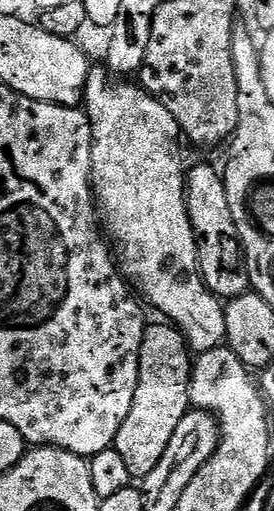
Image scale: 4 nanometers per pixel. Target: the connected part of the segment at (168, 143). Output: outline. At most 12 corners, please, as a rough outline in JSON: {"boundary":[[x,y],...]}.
{"boundary":[[90,69],[91,183],[132,289],[192,353],[227,339],[199,274],[173,114]]}

